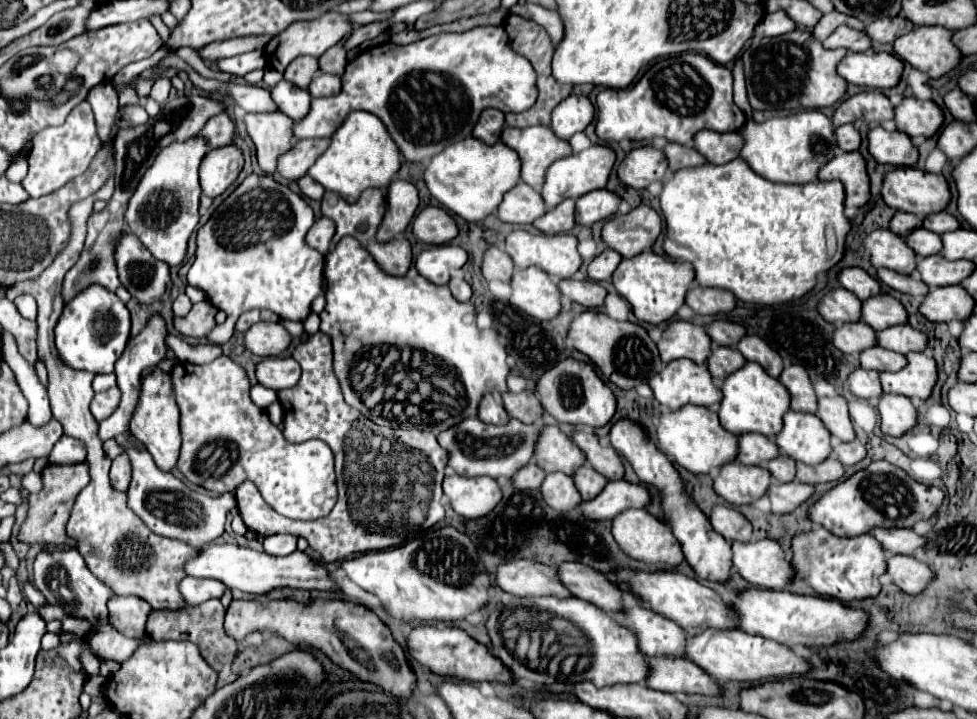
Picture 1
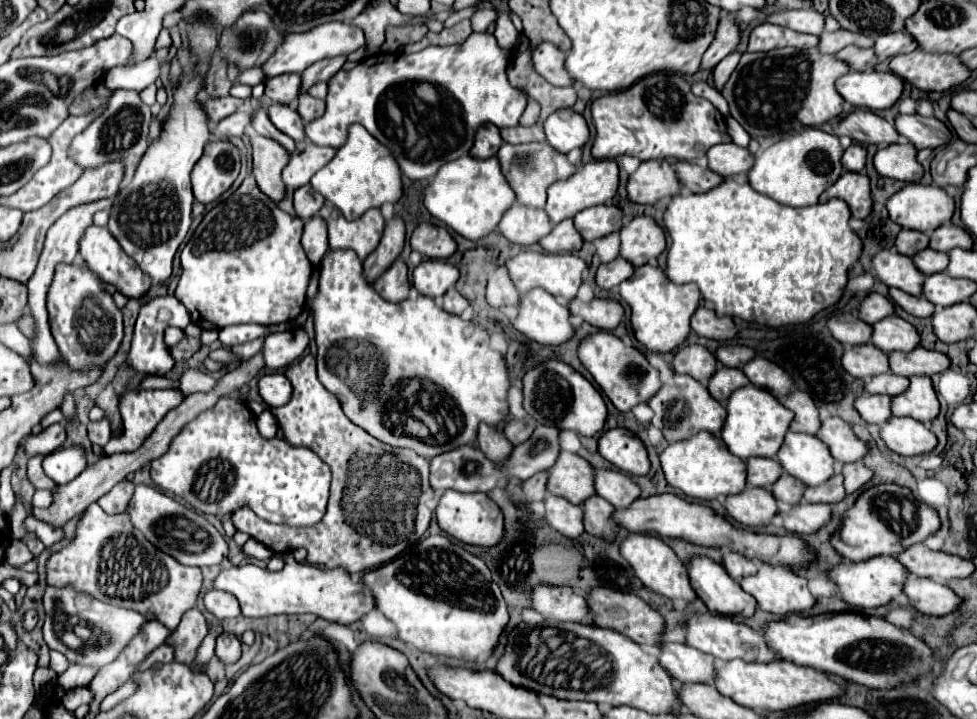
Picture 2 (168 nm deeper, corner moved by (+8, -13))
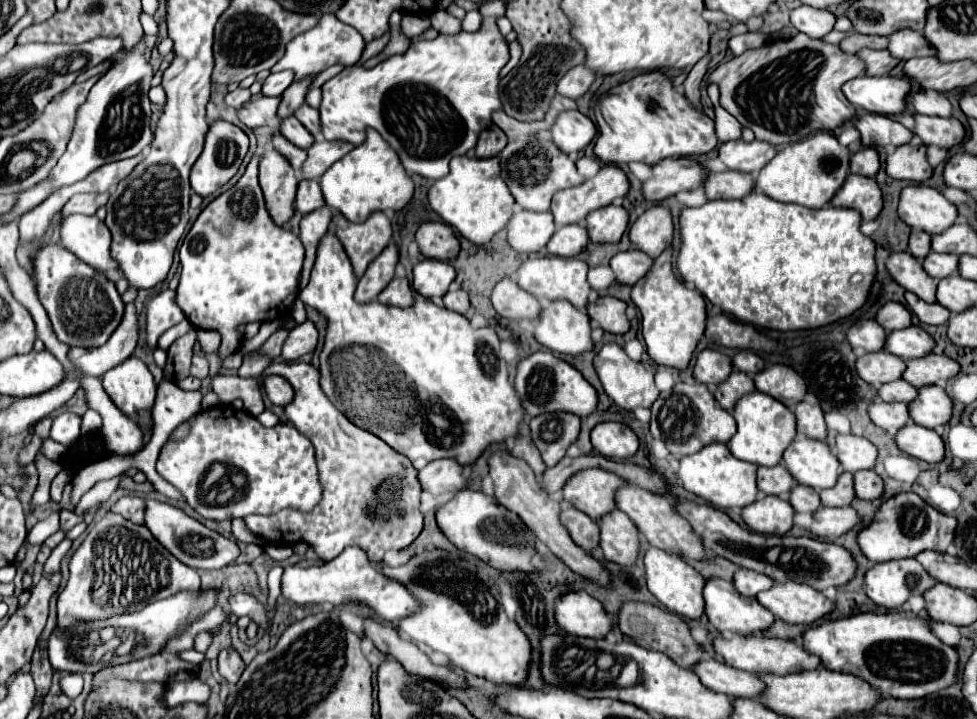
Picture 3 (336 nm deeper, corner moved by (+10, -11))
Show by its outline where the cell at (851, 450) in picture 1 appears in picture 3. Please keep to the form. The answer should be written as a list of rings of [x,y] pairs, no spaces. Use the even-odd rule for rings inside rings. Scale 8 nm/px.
[[[860,470],[854,474],[854,490],[862,500],[876,500],[884,494],[884,482],[874,470]]]

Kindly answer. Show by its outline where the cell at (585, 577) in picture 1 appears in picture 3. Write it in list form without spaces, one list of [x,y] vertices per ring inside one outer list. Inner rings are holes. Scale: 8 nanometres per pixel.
[[[628,602],[620,610],[618,626],[626,636],[646,642],[646,648],[652,648],[652,650],[658,650],[658,652],[664,652],[666,656],[670,656],[680,668],[694,668],[702,660],[702,654],[704,654],[702,646],[692,638],[688,624],[678,614],[666,612],[652,604]]]

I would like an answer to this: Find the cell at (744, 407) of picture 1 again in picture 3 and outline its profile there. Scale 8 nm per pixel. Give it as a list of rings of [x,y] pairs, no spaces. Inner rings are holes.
[[[752,392],[738,400],[732,416],[738,424],[738,432],[728,442],[728,448],[736,458],[768,468],[782,462],[786,446],[790,446],[792,440],[796,438],[796,416],[792,410],[788,410],[784,404],[776,402],[768,394]]]

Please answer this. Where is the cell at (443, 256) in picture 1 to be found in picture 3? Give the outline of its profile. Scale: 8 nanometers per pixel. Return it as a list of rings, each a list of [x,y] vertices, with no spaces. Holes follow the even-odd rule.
[[[422,260],[414,266],[412,286],[424,298],[434,298],[434,296],[444,296],[454,278],[456,272],[448,262]]]

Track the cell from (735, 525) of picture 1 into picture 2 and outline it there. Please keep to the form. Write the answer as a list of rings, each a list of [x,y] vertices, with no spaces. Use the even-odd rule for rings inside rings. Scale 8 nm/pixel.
[[[732,552],[730,554],[724,554],[722,558],[722,564],[726,568],[726,572],[736,580],[738,576],[744,576],[744,574],[754,574],[758,568],[756,568],[756,562],[752,562],[750,558],[746,558],[744,554],[740,552]]]

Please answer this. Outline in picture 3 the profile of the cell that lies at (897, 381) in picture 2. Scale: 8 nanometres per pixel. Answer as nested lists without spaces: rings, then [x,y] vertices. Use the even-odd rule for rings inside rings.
[[[896,380],[896,382],[884,384],[878,390],[878,396],[884,402],[906,402],[906,404],[910,404],[918,396],[918,390],[914,386],[908,386],[908,382],[904,382],[904,380]]]

